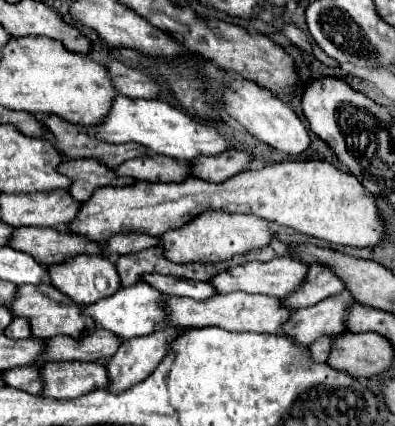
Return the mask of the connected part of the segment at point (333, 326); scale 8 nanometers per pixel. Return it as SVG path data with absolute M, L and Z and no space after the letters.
M343 291L337 297L329 297L313 307L293 311L293 317L281 325L281 335L293 339L301 347L309 347L323 335L339 335L345 331L345 307L349 307L353 301L355 299L349 295L349 291Z

